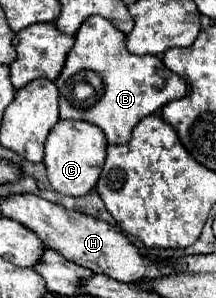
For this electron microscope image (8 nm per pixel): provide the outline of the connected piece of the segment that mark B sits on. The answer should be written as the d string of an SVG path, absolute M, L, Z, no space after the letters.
M90 16L76 32L76 42L66 56L56 80L62 120L84 120L102 128L108 144L126 144L134 126L172 100L184 98L186 82L172 74L160 56L136 56L124 46L124 34L102 16Z

